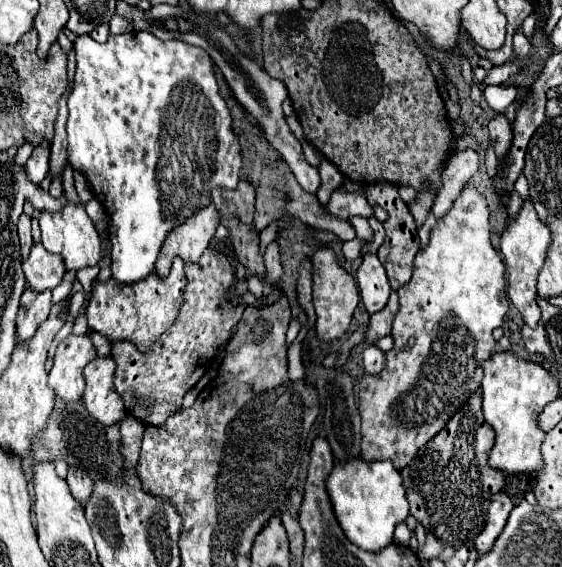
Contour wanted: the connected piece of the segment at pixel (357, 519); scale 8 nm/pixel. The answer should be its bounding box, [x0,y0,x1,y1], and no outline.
[326,457,408,551]

